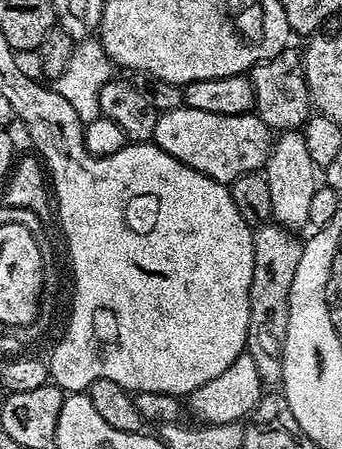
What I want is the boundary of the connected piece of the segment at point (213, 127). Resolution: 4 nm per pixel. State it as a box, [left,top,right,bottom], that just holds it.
[152,105,272,185]

